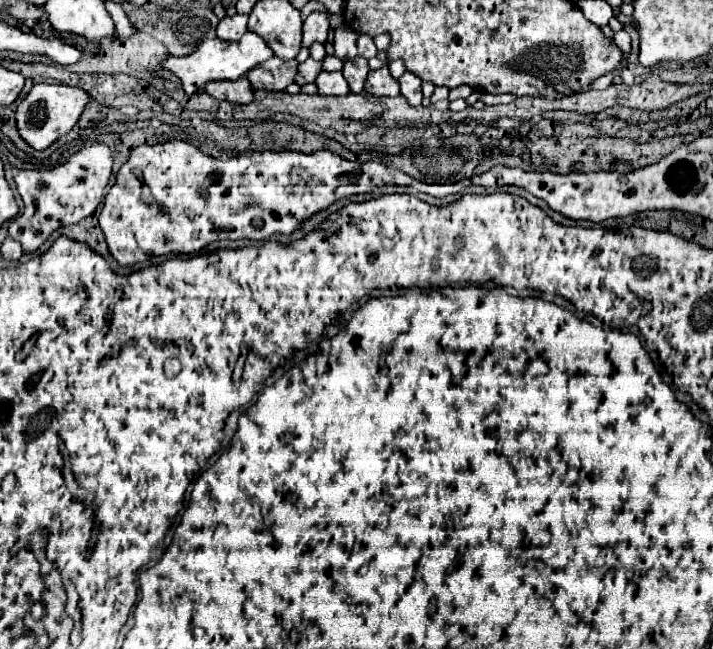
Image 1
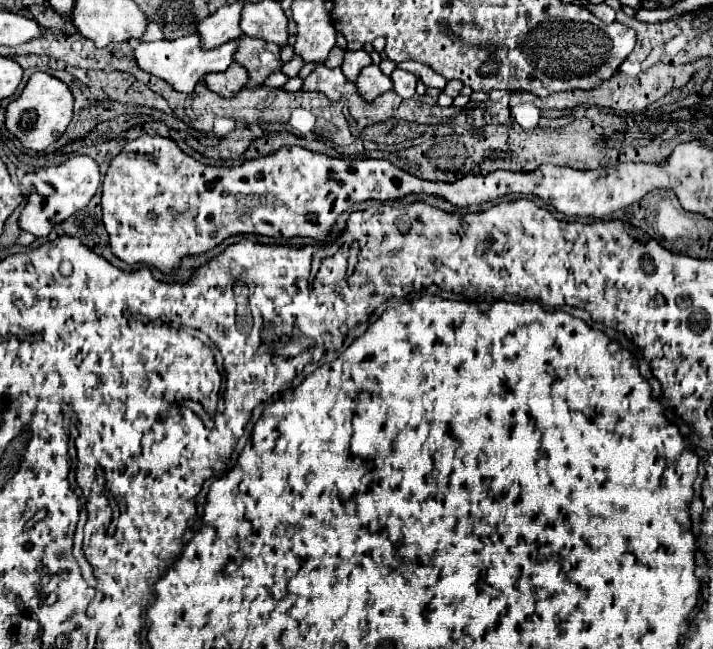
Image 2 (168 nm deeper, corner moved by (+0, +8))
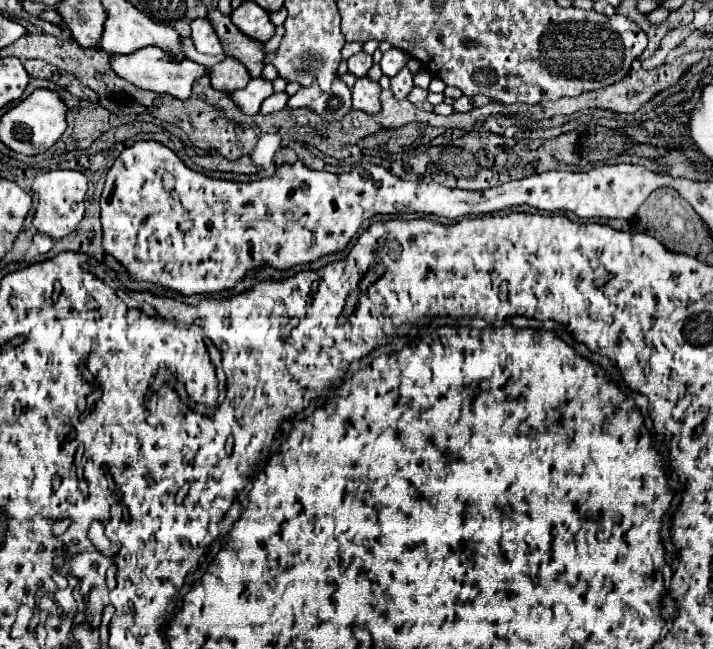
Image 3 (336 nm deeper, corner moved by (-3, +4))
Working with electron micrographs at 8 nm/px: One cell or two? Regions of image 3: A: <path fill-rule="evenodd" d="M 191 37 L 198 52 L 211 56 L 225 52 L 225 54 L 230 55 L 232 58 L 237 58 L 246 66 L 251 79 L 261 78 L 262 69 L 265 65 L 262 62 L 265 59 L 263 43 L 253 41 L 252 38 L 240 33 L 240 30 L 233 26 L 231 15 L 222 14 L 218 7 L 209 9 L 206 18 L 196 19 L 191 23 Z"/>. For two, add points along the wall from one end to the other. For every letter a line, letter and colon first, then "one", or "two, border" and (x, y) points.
A: two, border (206, 17), (215, 34), (223, 51)

